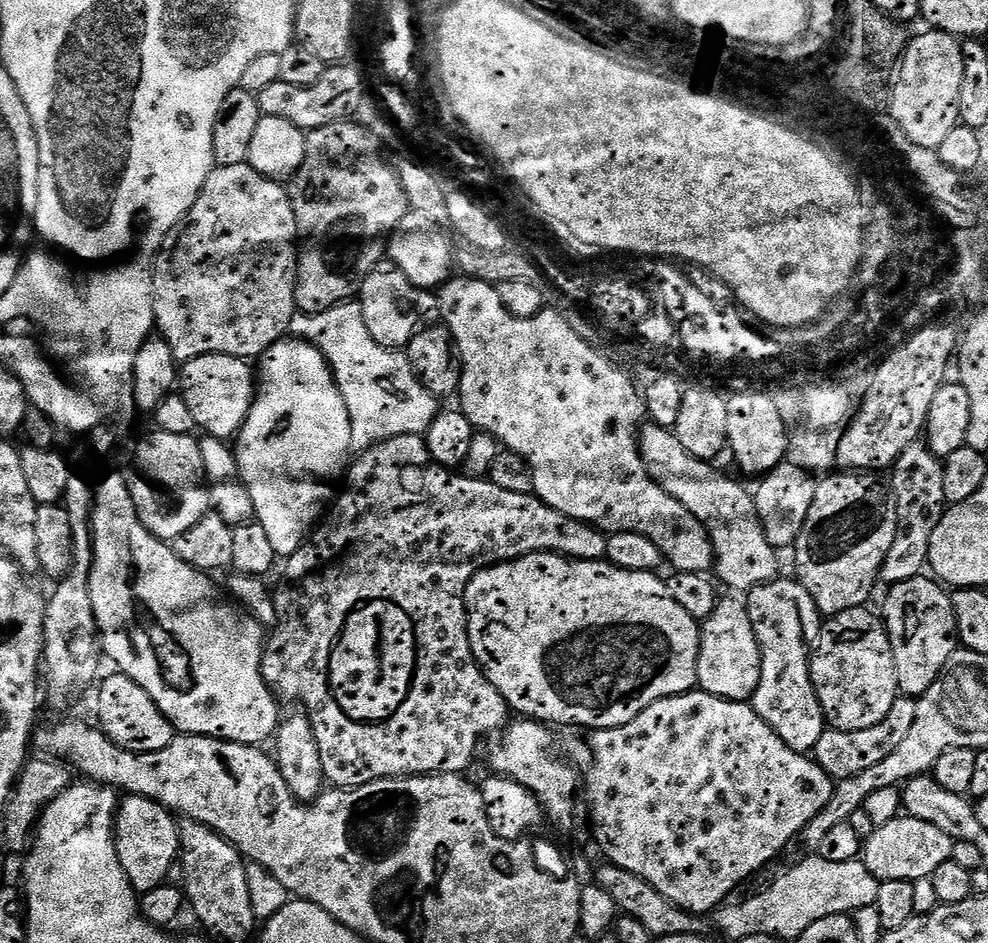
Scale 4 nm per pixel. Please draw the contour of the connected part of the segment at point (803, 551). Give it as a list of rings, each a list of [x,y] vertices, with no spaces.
[[[836,470],[833,476],[821,479],[814,490],[814,506],[810,506],[810,514],[806,514],[806,522],[794,545],[794,576],[806,594],[814,598],[821,617],[831,618],[846,610],[865,607],[880,580],[886,554],[890,554],[890,546],[894,546],[894,538],[898,534],[896,497],[891,487],[885,481],[883,484],[876,476],[879,475],[865,474],[860,470]]]

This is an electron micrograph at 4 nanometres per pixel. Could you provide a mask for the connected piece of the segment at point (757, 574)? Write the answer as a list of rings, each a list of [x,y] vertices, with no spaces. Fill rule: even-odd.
[[[648,422],[639,429],[638,439],[640,456],[650,478],[654,478],[666,494],[678,498],[678,502],[682,502],[682,506],[686,506],[686,510],[690,510],[690,514],[694,514],[694,518],[698,518],[707,530],[716,551],[714,572],[723,587],[725,584],[736,591],[733,593],[747,594],[759,584],[781,575],[777,549],[766,538],[756,513],[756,501],[749,489],[747,492],[738,481],[723,476],[718,469],[712,468],[716,466],[709,461],[690,455],[671,428]]]

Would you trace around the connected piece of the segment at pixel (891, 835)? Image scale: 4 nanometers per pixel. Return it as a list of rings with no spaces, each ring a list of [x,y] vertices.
[[[907,814],[879,825],[874,834],[867,837],[862,844],[864,865],[876,876],[876,879],[911,880],[932,877],[934,870],[942,866],[942,862],[952,859],[954,847],[953,837],[948,836],[930,822],[924,822]]]

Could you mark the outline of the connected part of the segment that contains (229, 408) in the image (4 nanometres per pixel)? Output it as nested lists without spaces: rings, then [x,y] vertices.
[[[206,354],[183,361],[178,372],[178,394],[186,398],[186,406],[201,433],[231,441],[240,433],[250,414],[250,406],[256,397],[257,379],[249,361],[226,354]]]

